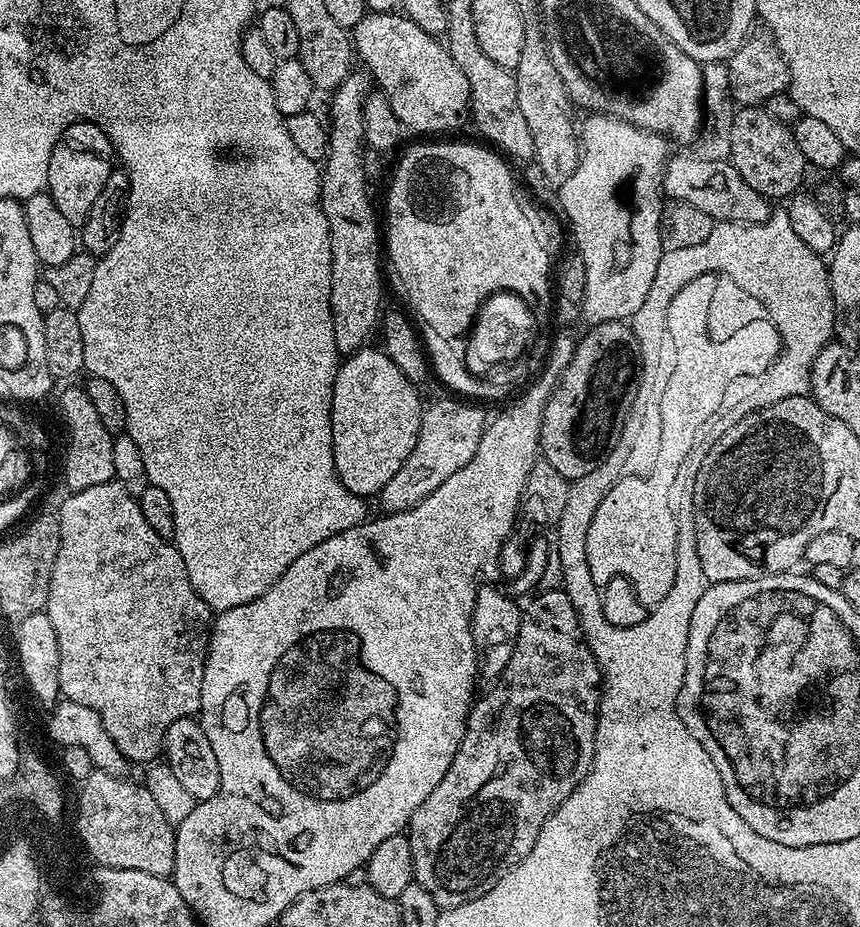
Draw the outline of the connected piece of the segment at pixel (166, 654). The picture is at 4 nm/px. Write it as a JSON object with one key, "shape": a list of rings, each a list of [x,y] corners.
{"shape":[[[115,478],[102,486],[90,486],[86,490],[78,491],[72,497],[66,498],[59,507],[64,512],[61,546],[58,549],[58,558],[54,558],[46,611],[50,622],[54,622],[54,634],[58,634],[60,691],[63,699],[73,700],[82,706],[90,706],[90,710],[97,712],[110,738],[114,738],[114,746],[118,746],[118,750],[122,750],[122,754],[133,765],[144,763],[147,765],[149,762],[159,761],[170,726],[174,726],[174,722],[182,718],[195,717],[199,713],[202,702],[202,678],[208,661],[208,642],[212,635],[214,613],[194,590],[190,574],[186,574],[186,562],[182,562],[182,554],[176,549],[175,543],[154,534],[150,522],[146,522],[145,516],[142,515],[139,499],[129,494]]]}

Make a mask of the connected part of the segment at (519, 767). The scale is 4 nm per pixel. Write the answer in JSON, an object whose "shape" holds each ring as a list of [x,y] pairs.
{"shape":[[[563,590],[537,591],[535,595],[536,597],[528,605],[526,603],[523,605],[520,613],[520,629],[516,645],[512,647],[510,662],[506,662],[504,671],[493,683],[497,684],[481,700],[479,697],[473,703],[472,711],[468,714],[468,725],[464,731],[464,737],[458,746],[458,754],[454,754],[454,762],[450,762],[450,770],[446,770],[446,778],[442,778],[442,782],[438,782],[438,786],[434,786],[430,798],[426,798],[426,802],[422,802],[422,806],[418,806],[418,810],[414,810],[406,829],[406,835],[410,842],[410,858],[414,858],[413,881],[420,884],[422,890],[428,891],[442,910],[469,904],[482,898],[504,877],[504,873],[508,871],[510,865],[522,862],[522,858],[526,858],[526,854],[530,854],[548,817],[556,811],[559,804],[566,802],[566,798],[570,798],[570,794],[574,794],[574,790],[586,778],[586,774],[592,771],[592,759],[596,753],[596,718],[600,710],[600,693],[602,691],[600,667],[584,638],[584,631],[580,629],[580,616],[574,610],[567,592]]]}

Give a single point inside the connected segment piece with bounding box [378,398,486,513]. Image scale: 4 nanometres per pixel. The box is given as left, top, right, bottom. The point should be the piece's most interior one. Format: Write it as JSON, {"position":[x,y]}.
{"position":[449,433]}

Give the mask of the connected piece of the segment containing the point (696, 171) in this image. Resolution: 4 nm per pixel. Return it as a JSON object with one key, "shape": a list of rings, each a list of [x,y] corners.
{"shape":[[[695,154],[673,155],[662,169],[662,192],[668,200],[685,200],[690,206],[710,214],[713,222],[739,220],[750,224],[761,224],[773,215],[773,205],[767,196],[750,190],[742,174],[734,170],[728,160],[704,160]]]}

